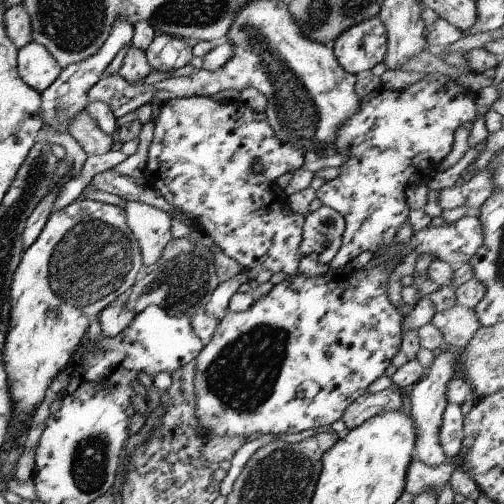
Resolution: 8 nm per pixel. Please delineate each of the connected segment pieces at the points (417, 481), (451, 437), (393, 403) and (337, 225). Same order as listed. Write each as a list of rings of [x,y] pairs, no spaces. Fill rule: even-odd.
[[[413,457],[405,472],[404,492],[413,498],[423,490],[433,488],[433,492],[437,492],[438,498],[442,488],[449,482],[453,468],[455,468],[455,464],[451,464],[451,462],[445,462],[437,467],[425,466],[421,460]]]
[[[446,404],[441,416],[439,432],[437,432],[439,445],[446,458],[452,458],[461,449],[463,418],[459,405]]]
[[[393,388],[381,390],[375,393],[367,392],[359,396],[353,403],[345,408],[340,417],[345,425],[344,433],[351,432],[359,424],[363,424],[367,418],[385,412],[385,410],[399,410],[401,408],[402,394]]]
[[[326,205],[306,214],[299,252],[321,264],[329,264],[342,245],[345,224],[341,214]]]

